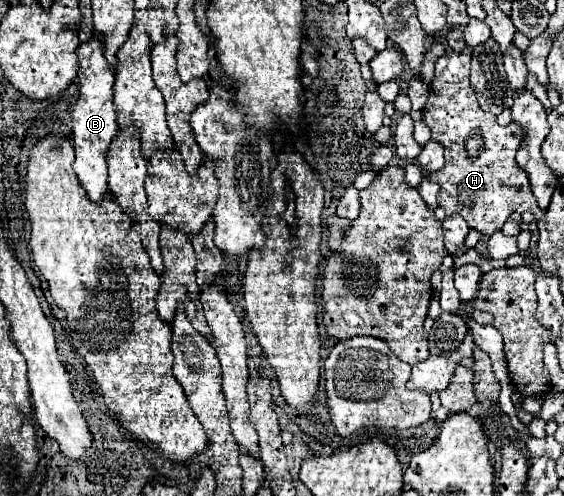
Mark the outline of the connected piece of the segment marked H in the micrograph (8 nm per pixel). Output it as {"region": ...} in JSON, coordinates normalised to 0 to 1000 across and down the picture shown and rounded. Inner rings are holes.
{"region":[[[833,95],[816,107],[794,99],[791,111],[773,123],[773,151],[762,167],[762,192],[748,224],[748,240],[766,260],[766,280],[787,292],[791,333],[759,357],[780,373],[777,413],[787,417],[794,433],[812,429],[837,462],[872,474],[890,462],[894,446],[911,425],[940,425],[950,446],[965,442],[968,425],[954,417],[936,349],[922,341],[911,321],[929,276],[926,260],[911,244],[894,256],[883,252],[879,236],[872,228],[858,228],[840,196],[830,167],[833,107]]]}

